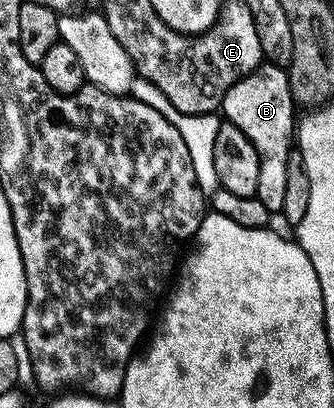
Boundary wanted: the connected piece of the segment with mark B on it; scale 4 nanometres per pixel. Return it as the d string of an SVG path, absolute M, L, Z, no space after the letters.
M265 62L242 77L224 95L223 118L242 129L260 158L255 196L262 201L262 205L266 205L269 213L282 212L282 201L286 193L286 165L288 155L294 150L294 128L298 123L292 111L294 104L287 70L270 62Z

